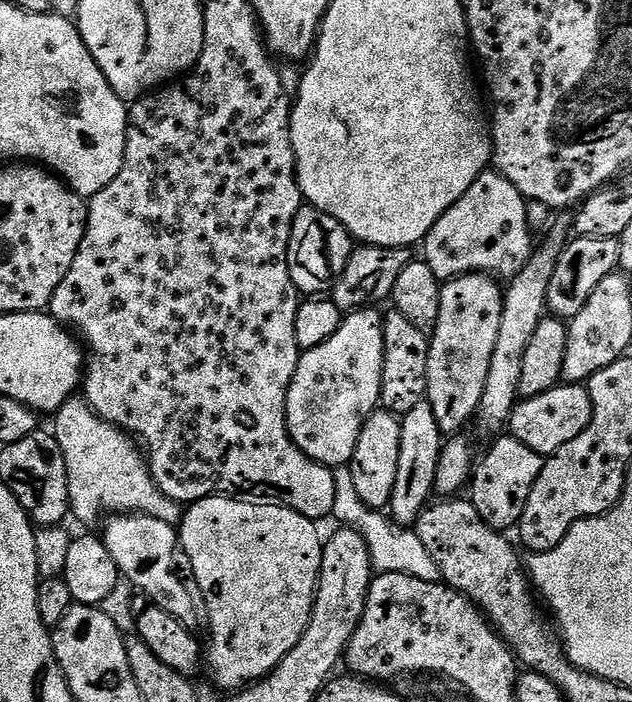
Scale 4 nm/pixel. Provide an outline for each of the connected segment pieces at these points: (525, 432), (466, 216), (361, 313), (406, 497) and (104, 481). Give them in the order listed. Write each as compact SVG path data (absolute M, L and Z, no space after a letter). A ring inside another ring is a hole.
M561 382L546 390L546 394L538 394L529 400L521 399L512 411L507 427L510 435L522 442L522 446L530 446L530 450L547 458L566 446L566 442L574 442L574 438L578 438L578 434L590 426L591 417L592 403L587 387L584 384Z
M486 170L434 222L422 241L422 259L434 270L442 282L455 276L469 276L471 272L482 272L493 278L517 276L531 258L534 251L532 228L528 225L528 208L524 195L500 172Z
M372 306L347 313L322 346L301 355L286 398L286 422L302 454L333 470L352 463L364 420L381 407L383 361L384 322Z
M427 402L414 406L414 410L403 416L400 425L402 446L398 454L398 479L394 481L390 516L397 525L412 526L433 499L442 437L438 422L434 422L432 406Z
M83 398L67 400L54 413L54 419L54 435L58 446L62 446L62 458L66 458L68 502L73 517L77 516L84 524L99 525L109 514L139 514L153 516L173 526L179 525L181 505L158 490L148 472L147 459L133 437L96 415ZM92 458L98 468L98 482L84 478L88 470L86 462L92 464Z

